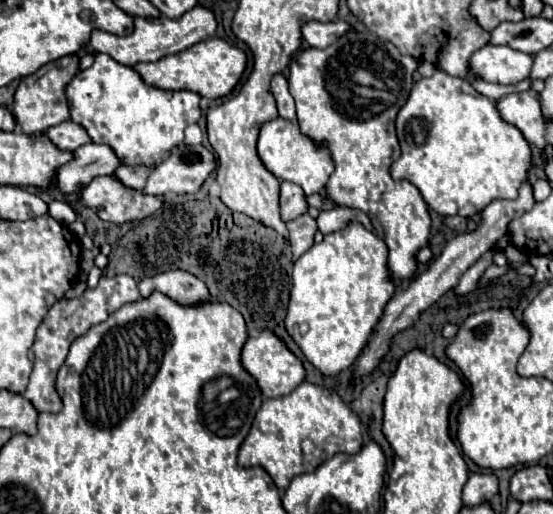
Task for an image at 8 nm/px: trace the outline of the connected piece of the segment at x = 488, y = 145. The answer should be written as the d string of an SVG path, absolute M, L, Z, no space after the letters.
M439 68L433 76L421 78L413 84L405 106L397 114L395 126L401 144L401 156L391 162L391 176L395 180L409 180L415 184L425 204L441 216L471 218L493 200L517 198L521 182L529 176L531 148L523 134L515 126L501 120L493 100L477 94L467 80L449 76Z

